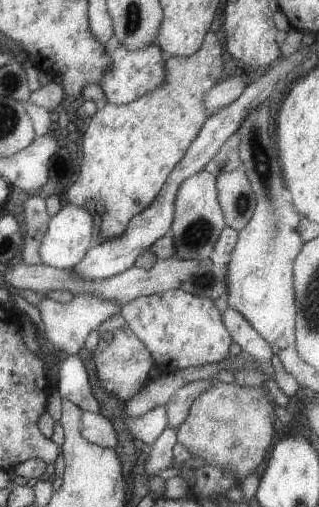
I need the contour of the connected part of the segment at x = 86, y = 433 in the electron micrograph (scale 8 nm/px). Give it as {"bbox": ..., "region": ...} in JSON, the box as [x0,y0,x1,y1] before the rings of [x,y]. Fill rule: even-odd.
{"bbox":[79,412,116,449],"region":[[[83,412],[81,415],[79,434],[86,442],[101,448],[114,449],[116,437],[114,428],[102,414]]]}

